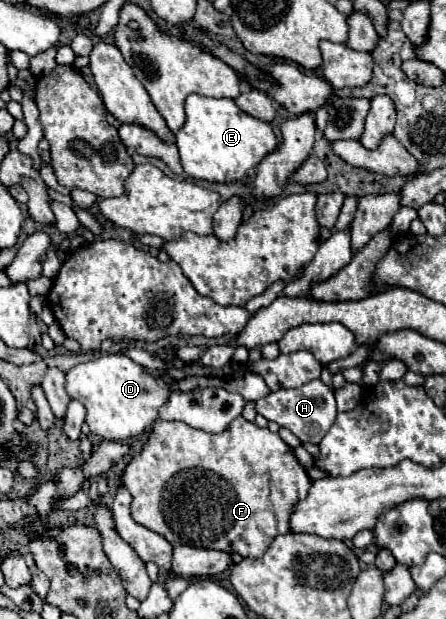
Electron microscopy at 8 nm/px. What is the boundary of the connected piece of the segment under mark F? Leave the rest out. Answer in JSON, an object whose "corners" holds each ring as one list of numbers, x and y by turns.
{"corners":[[237,416,219,434,209,434,185,422,157,420,145,450,125,468,121,484,133,496,133,520,165,536,171,544,215,548,229,554,237,552,243,558,259,558,279,534,277,516,269,504,269,470,275,462,283,460,293,460,293,494,297,496,293,502,303,500,311,478,279,434,259,428,243,416]]}

